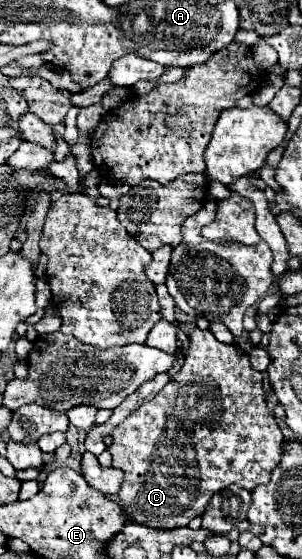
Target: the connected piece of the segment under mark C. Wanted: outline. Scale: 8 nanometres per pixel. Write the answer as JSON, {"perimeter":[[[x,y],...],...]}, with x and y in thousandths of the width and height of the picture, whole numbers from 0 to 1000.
{"perimeter":[[[639,589],[626,596],[619,639],[613,639],[613,653],[599,657],[599,664],[507,714],[474,721],[414,753],[401,753],[374,767],[368,782],[374,782],[374,792],[354,800],[354,807],[374,818],[374,835],[387,835],[414,846],[414,860],[407,860],[407,871],[394,878],[394,893],[407,896],[407,911],[421,914],[427,932],[460,936],[460,939],[487,939],[487,943],[500,943],[500,936],[487,928],[639,928],[639,925],[672,921],[699,886],[712,886],[712,878],[738,875],[738,868],[778,864],[778,868],[791,868],[818,878],[838,878],[851,868],[891,864],[897,843],[911,839],[911,828],[924,828],[924,807],[937,807],[937,775],[930,775],[924,760],[911,757],[911,746],[897,742],[897,735],[884,728],[884,714],[877,714],[877,703],[871,703],[871,671],[858,664],[831,660],[825,639],[811,631],[791,631],[785,621],[772,621],[772,617],[725,614],[692,589],[685,592]]]}

